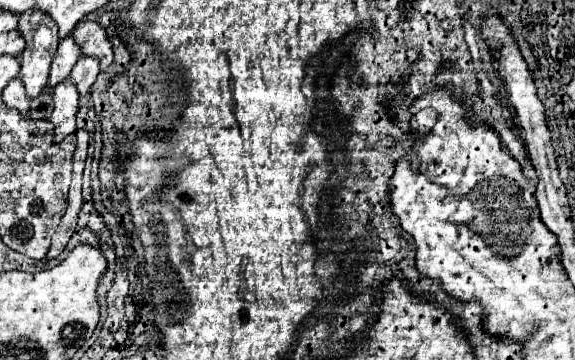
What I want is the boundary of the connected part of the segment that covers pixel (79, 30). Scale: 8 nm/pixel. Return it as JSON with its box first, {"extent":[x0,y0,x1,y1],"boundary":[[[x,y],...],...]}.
{"extent":[72,20,114,70],"boundary":[[[88,20],[80,22],[72,34],[74,40],[78,40],[78,46],[82,48],[82,54],[98,56],[100,70],[106,70],[112,64],[114,60],[112,44],[106,36],[106,30],[98,22],[88,22]]]}

